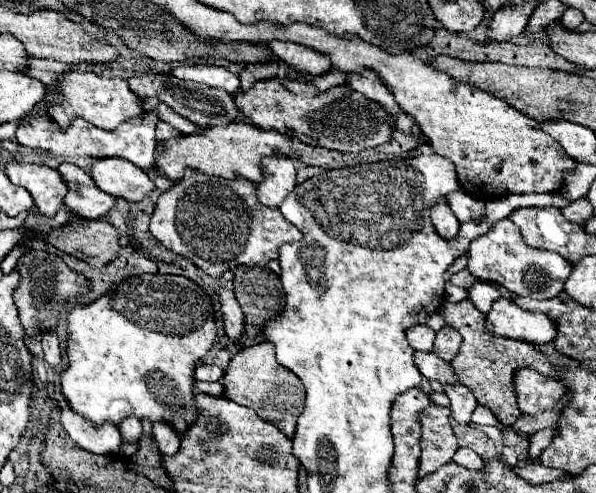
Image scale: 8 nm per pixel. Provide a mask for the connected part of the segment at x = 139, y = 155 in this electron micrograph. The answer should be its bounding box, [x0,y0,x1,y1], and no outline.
[16,111,160,173]

